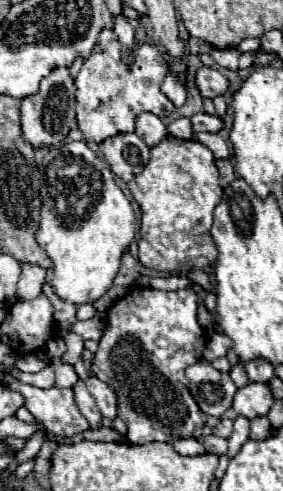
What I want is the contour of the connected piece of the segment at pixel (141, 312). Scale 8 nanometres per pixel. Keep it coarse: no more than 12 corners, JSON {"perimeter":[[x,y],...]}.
{"perimeter":[[190,286],[106,312],[92,374],[132,444],[202,436]]}

